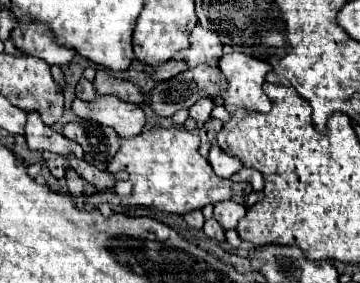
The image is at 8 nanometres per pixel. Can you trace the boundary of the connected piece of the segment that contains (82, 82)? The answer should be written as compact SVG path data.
M81 77L81 79L79 79L79 83L77 83L77 89L75 89L75 93L77 93L77 97L79 97L79 99L85 99L85 101L93 101L93 99L97 97L93 87L95 87L95 85L93 85L91 81L87 81L85 77Z

